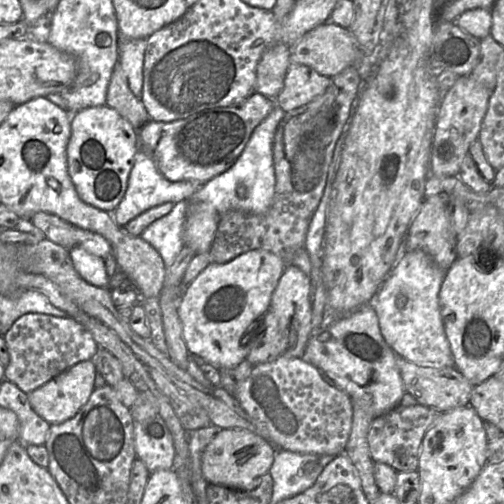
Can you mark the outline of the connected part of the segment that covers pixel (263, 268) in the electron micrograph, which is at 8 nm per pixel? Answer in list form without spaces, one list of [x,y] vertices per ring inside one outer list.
[[[254,249],[242,253],[226,263],[209,263],[188,286],[184,286],[184,292],[178,307],[178,316],[182,325],[183,338],[190,355],[204,358],[217,369],[232,368],[241,363],[246,358],[250,348],[252,347],[251,345],[248,345],[250,337],[248,340],[245,340],[247,345],[244,346],[243,336],[251,329],[253,322],[264,316],[264,314],[270,309],[272,294],[286,265],[287,264],[276,254],[264,249]]]

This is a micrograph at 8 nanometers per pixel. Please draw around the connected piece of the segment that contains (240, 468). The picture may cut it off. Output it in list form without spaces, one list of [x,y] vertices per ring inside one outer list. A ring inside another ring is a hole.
[[[220,429],[203,451],[201,469],[209,484],[249,491],[255,489],[268,473],[276,454],[276,447],[265,438],[246,429]]]

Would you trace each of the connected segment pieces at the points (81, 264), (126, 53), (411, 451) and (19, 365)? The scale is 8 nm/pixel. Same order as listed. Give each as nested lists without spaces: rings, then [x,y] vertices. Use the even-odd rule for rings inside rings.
[[[79,246],[70,249],[70,257],[82,279],[95,287],[108,288],[109,278],[102,257],[90,254]]]
[[[120,39],[118,63],[122,67],[129,88],[137,97],[141,96],[143,86],[143,63],[147,39]]]
[[[417,403],[407,407],[398,405],[375,418],[368,433],[370,454],[374,462],[385,463],[397,472],[418,470],[422,440],[440,413],[437,409]]]
[[[27,313],[18,318],[4,334],[10,360],[4,378],[26,394],[47,383],[69,367],[91,360],[99,346],[91,333],[76,319],[49,314]]]

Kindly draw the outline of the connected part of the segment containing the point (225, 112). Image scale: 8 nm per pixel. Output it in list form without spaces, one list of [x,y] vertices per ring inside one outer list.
[[[255,92],[236,105],[208,108],[183,119],[171,122],[149,119],[137,129],[139,148],[153,157],[160,173],[168,181],[205,183],[236,162],[255,128],[275,105],[274,99]]]

